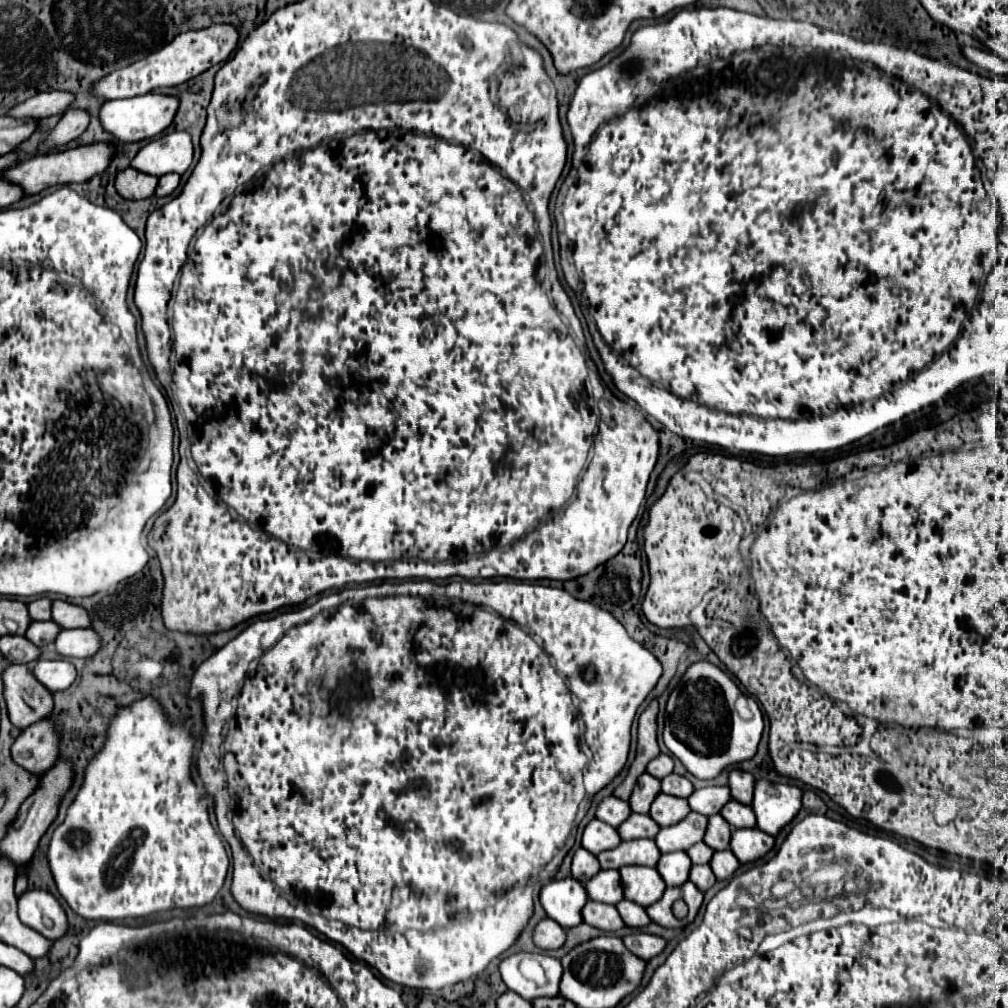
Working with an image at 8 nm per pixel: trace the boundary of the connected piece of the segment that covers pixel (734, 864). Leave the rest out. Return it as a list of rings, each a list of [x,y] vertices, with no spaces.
[[[723,850],[723,852],[715,852],[713,854],[711,870],[717,876],[717,880],[731,878],[737,868],[739,868],[739,860],[735,858],[735,854],[731,850]]]

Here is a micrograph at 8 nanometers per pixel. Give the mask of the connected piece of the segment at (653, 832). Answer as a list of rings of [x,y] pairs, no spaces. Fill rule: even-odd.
[[[631,814],[619,828],[619,836],[621,840],[637,840],[637,838],[655,838],[659,832],[659,824],[653,822],[651,816],[641,816],[641,814]]]

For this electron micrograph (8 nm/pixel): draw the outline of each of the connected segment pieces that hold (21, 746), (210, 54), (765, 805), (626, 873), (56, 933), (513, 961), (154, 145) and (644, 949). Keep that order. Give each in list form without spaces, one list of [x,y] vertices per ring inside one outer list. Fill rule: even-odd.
[[[53,720],[25,728],[11,746],[13,760],[27,772],[41,776],[59,760],[59,730]]]
[[[217,24],[217,26],[209,26],[203,30],[195,30],[195,32],[183,32],[183,34],[175,36],[173,42],[169,42],[161,50],[149,54],[147,58],[143,58],[127,68],[121,68],[117,72],[111,72],[99,84],[95,84],[93,92],[97,96],[103,96],[105,100],[115,100],[115,98],[133,98],[139,94],[147,94],[153,88],[177,86],[185,80],[199,76],[201,72],[209,70],[211,66],[225,62],[231,56],[231,52],[237,48],[237,42],[239,42],[239,32],[231,24]]]
[[[759,780],[755,786],[753,812],[757,816],[757,826],[769,836],[777,836],[783,826],[787,826],[801,810],[803,792],[791,784],[777,784],[777,796],[767,792],[767,780]]]
[[[625,866],[619,872],[621,872],[623,890],[625,890],[627,900],[633,900],[647,908],[663,896],[665,882],[661,882],[661,876],[657,874],[655,868]]]
[[[27,890],[19,896],[19,920],[51,942],[65,936],[69,924],[57,898],[45,890]]]
[[[515,954],[499,964],[503,982],[509,990],[527,1000],[553,998],[559,994],[563,966],[547,954]]]
[[[173,132],[149,140],[137,156],[131,160],[131,166],[139,172],[151,176],[163,176],[169,172],[183,174],[193,162],[193,144],[187,132]]]
[[[637,932],[637,934],[629,934],[623,938],[625,946],[639,958],[643,960],[651,960],[653,956],[661,954],[667,940],[661,936],[653,936],[653,934],[645,934],[645,932]]]

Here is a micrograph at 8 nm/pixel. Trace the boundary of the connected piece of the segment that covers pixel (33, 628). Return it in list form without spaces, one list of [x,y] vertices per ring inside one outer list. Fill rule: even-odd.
[[[49,620],[49,622],[31,622],[31,626],[29,626],[29,630],[25,632],[25,636],[27,636],[35,646],[43,648],[45,644],[55,642],[55,638],[57,638],[59,632],[61,632],[61,626],[59,626],[57,622],[53,622],[53,620]]]

